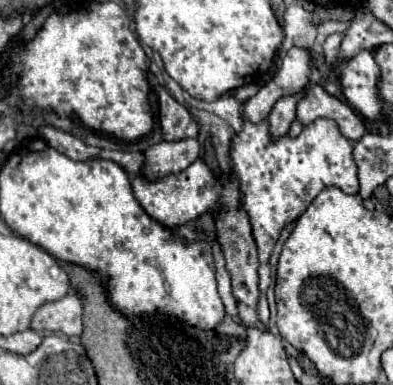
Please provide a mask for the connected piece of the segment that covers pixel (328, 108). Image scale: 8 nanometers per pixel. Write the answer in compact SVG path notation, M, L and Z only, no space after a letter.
M312 85L312 89L308 89L308 93L298 101L296 119L302 123L302 127L306 127L318 117L332 119L340 133L350 141L358 141L366 131L362 117L352 111L350 105L322 91L320 85Z

